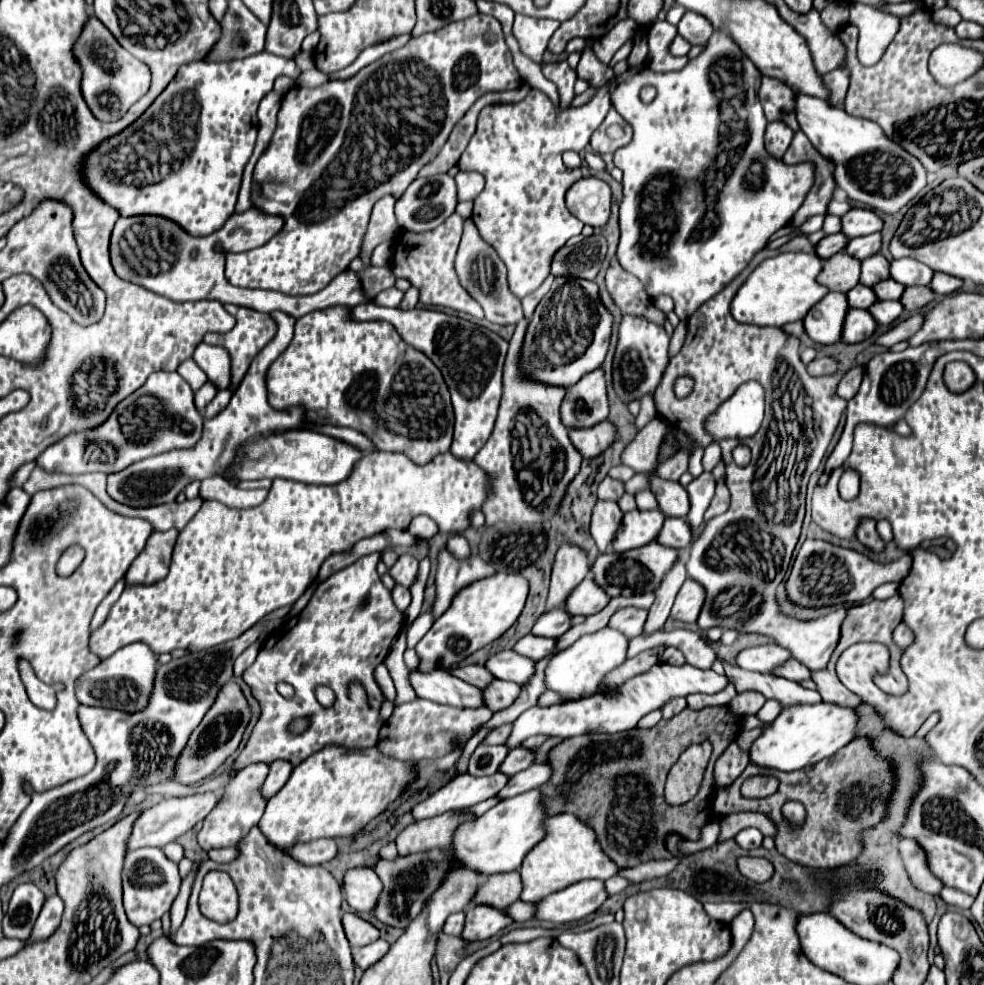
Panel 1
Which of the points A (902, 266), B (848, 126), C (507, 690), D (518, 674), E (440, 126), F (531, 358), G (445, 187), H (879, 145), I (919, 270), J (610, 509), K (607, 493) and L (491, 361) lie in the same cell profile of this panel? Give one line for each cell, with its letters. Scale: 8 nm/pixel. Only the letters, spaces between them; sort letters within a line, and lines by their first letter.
A I
B H
C
D
E
F
G
J
K
L

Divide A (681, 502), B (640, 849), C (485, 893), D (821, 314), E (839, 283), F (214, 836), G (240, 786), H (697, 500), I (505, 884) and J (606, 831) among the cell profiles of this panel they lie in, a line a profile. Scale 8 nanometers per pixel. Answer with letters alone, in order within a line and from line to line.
A
B J
C I
D
E
F G
H

